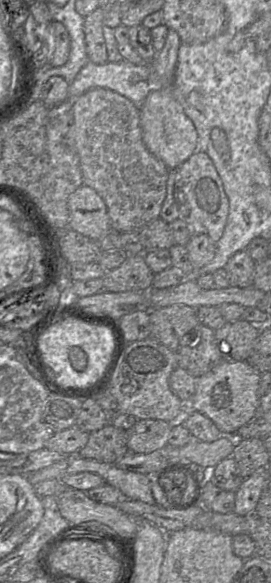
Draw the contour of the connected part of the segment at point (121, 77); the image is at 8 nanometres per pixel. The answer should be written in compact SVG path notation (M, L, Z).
M123 60L117 63L107 62L102 65L89 61L69 85L68 99L76 99L93 88L106 88L117 92L129 99L140 110L148 94L151 91L161 89L162 87L161 80L151 68L150 63L135 65Z

